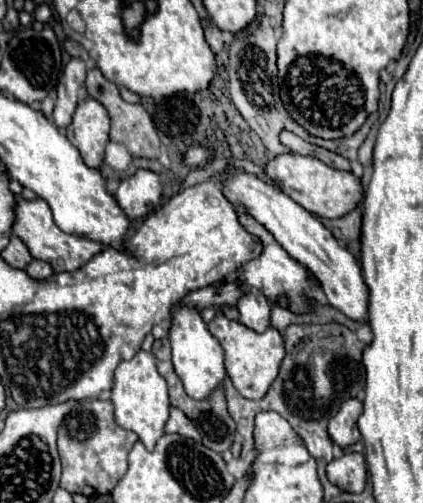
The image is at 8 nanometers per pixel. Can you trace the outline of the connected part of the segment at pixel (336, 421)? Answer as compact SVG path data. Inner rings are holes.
M348 398L342 402L340 410L328 422L328 434L332 442L340 448L346 448L360 440L360 430L356 426L358 416L362 414L362 402L358 398Z

